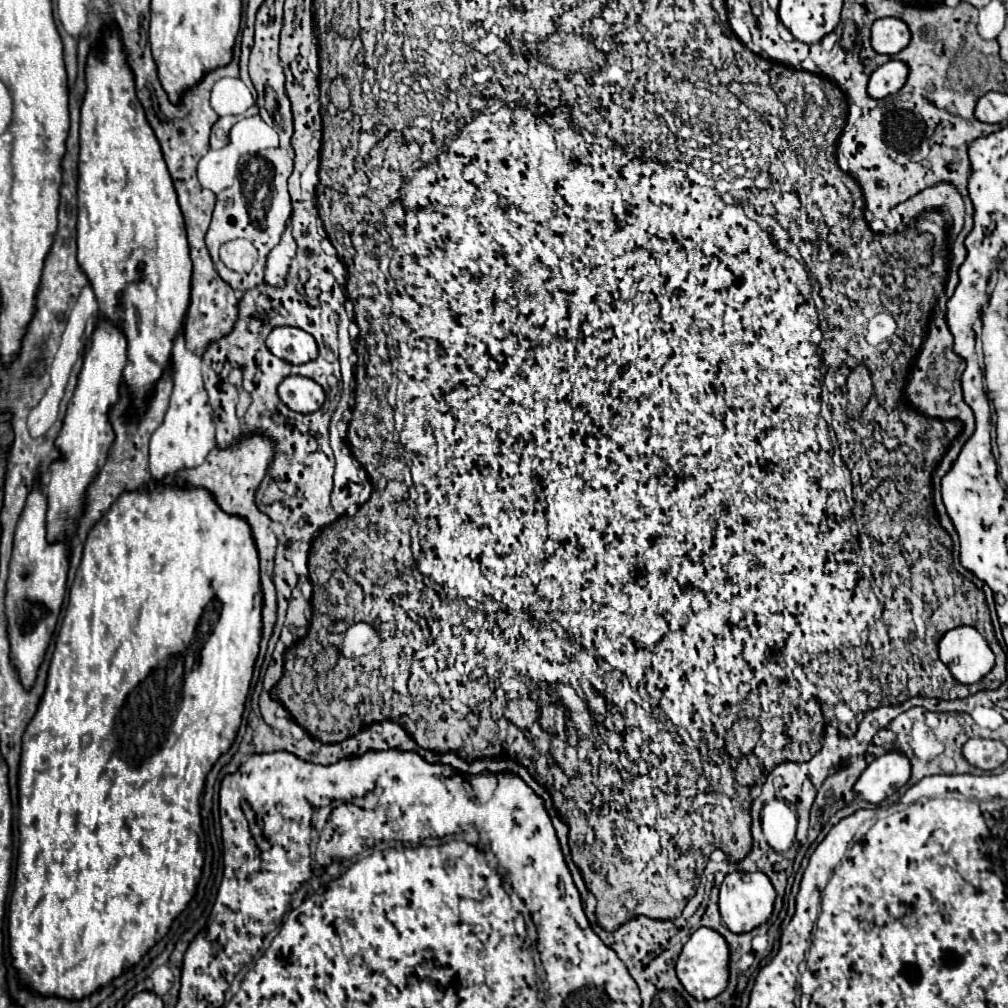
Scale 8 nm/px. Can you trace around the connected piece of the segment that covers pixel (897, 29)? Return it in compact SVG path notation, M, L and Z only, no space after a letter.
M896 17L876 19L872 25L870 39L876 53L894 55L910 43L910 29L902 19Z

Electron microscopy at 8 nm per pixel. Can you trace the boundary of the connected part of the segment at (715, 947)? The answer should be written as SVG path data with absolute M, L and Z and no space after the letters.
M700 927L698 931L694 931L688 939L688 943L684 945L678 963L676 963L676 973L678 979L682 981L684 989L698 1001L706 1001L712 999L716 995L720 995L726 985L728 985L728 961L730 961L730 951L728 951L728 943L726 939L710 929L710 927Z

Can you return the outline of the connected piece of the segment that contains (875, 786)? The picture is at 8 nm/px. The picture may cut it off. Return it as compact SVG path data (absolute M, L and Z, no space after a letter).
M890 749L872 761L856 783L856 793L878 805L910 779L910 759L900 749Z

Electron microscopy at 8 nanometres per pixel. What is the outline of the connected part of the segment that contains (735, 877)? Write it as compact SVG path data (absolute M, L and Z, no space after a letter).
M734 871L734 873L728 873L720 885L720 913L726 927L734 933L746 933L766 923L772 915L774 899L776 899L776 891L770 879L762 871L756 871L756 873Z

